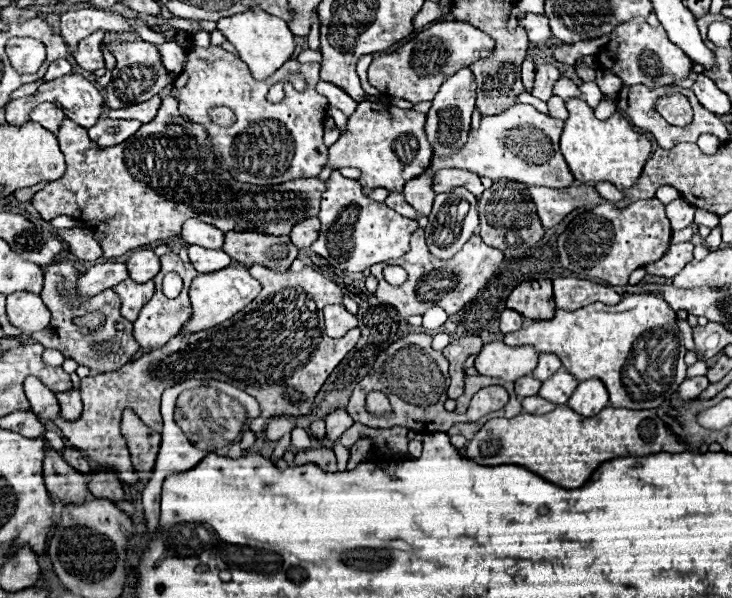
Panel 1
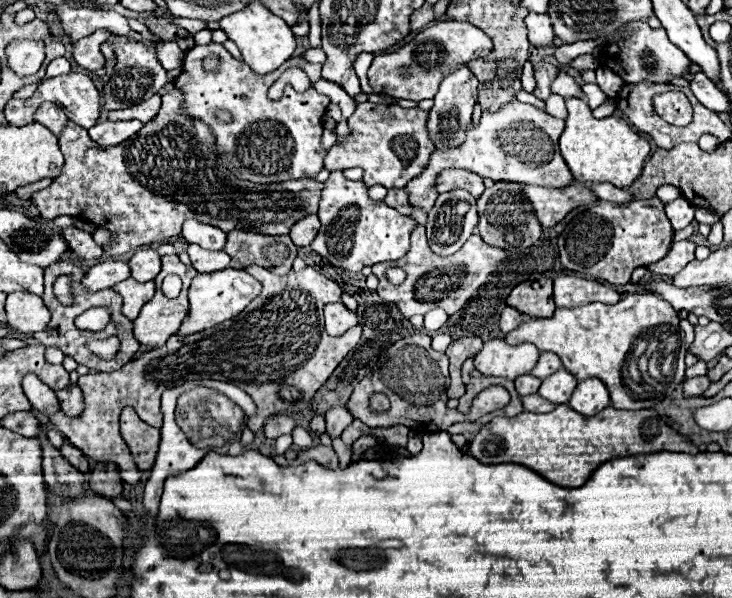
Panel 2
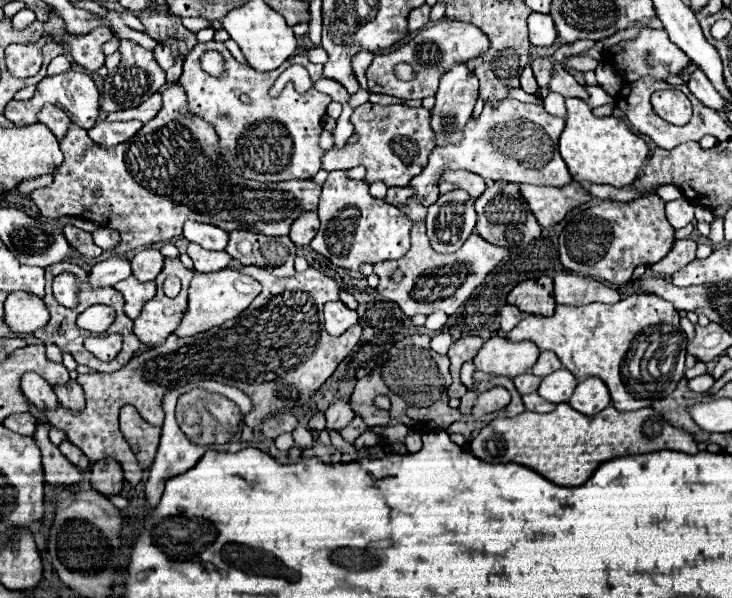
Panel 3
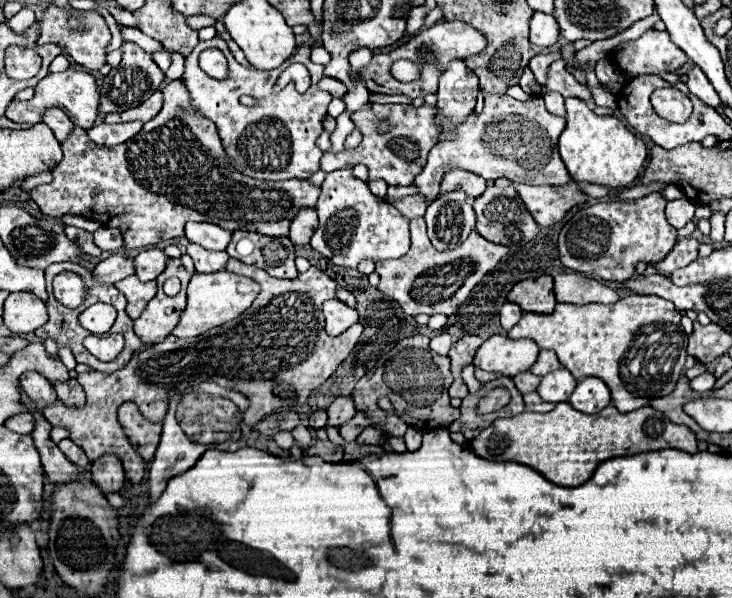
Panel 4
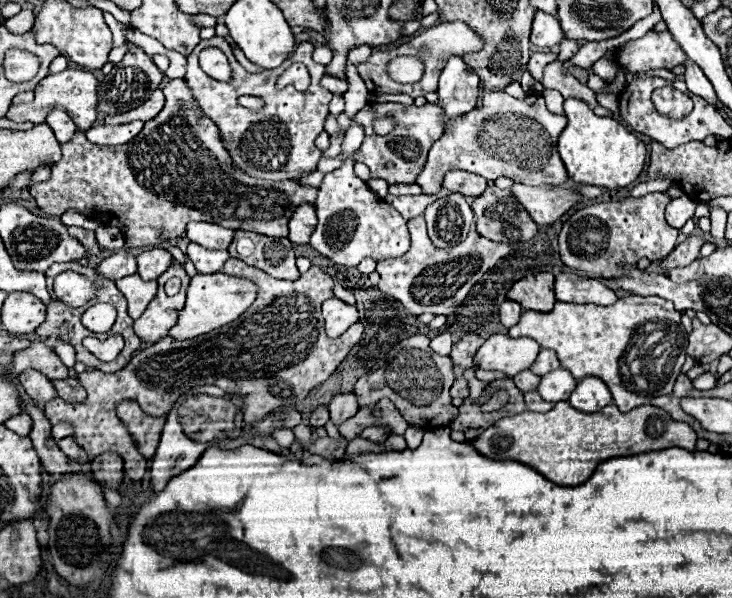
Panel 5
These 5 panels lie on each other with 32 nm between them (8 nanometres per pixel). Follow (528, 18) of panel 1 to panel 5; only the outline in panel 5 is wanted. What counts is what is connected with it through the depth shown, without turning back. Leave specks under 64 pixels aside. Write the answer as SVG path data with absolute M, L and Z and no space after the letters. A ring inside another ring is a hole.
M536 12L534 20L532 20L532 34L530 34L530 42L542 48L550 48L554 44L560 44L562 40L562 28L560 22L544 12Z

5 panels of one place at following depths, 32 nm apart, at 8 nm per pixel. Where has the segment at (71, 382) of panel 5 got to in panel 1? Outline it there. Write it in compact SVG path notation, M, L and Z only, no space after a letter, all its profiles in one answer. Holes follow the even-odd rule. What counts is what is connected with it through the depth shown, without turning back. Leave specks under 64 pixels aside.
M68 390L56 394L60 402L60 414L64 420L78 420L82 412L82 400L80 400L80 390Z

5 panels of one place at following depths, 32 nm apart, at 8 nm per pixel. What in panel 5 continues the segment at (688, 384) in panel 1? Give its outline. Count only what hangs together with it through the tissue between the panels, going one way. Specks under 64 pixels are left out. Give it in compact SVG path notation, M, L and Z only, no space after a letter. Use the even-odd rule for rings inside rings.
M705 372L698 378L692 380L692 384L697 390L709 390L716 386L716 378L709 372Z

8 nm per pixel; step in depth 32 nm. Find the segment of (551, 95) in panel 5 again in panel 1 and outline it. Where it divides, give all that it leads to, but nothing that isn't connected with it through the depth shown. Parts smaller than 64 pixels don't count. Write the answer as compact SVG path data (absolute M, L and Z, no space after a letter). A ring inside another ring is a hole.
M552 96L552 98L548 100L548 112L550 112L550 116L560 118L560 120L566 120L566 118L568 118L568 110L566 110L566 106L564 106L564 100L558 98L558 96Z

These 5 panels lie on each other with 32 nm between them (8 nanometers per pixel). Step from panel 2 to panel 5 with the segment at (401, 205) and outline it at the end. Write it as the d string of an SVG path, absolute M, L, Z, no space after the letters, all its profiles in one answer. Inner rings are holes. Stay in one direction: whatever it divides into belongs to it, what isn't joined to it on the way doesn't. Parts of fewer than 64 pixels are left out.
M396 184L388 188L388 194L392 196L410 196L410 194L422 194L418 184Z

